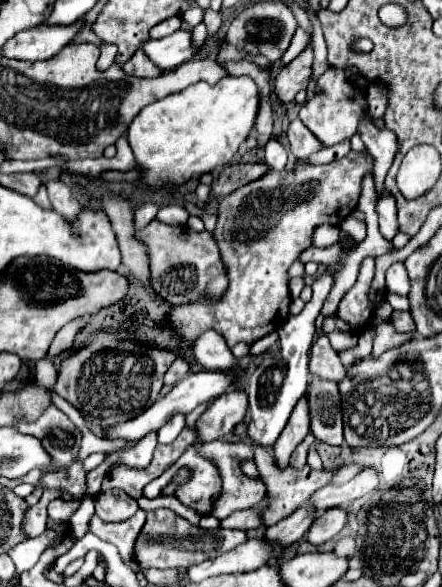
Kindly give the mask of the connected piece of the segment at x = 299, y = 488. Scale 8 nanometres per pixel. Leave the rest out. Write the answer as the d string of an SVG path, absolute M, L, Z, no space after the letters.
M252 446L254 452L256 452L256 464L258 464L258 470L262 474L262 480L266 484L266 492L268 492L268 498L270 498L270 504L262 510L262 524L264 526L272 526L276 522L280 522L282 518L290 516L294 510L298 510L300 506L304 506L308 502L308 498L318 490L322 488L324 484L330 482L332 474L336 474L336 470L332 472L326 472L326 470L312 470L310 466L304 466L302 470L294 470L294 468L284 468L280 470L276 464L274 464L274 456L272 456L272 448L262 448L262 446Z

